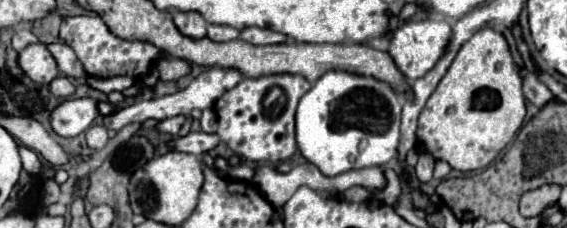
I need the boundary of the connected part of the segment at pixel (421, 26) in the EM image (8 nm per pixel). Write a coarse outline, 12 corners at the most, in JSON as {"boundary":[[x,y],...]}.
{"boundary":[[433,18],[393,32],[387,52],[407,80],[435,66],[451,26]]}

